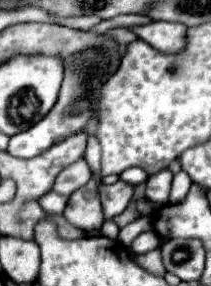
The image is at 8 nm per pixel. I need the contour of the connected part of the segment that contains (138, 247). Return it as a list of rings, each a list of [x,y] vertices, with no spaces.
[[[141,232],[141,234],[133,240],[131,250],[133,250],[135,254],[145,254],[143,250],[151,252],[151,250],[155,250],[155,248],[159,248],[159,246],[161,246],[161,240],[159,240],[159,236],[157,236],[155,232]]]

